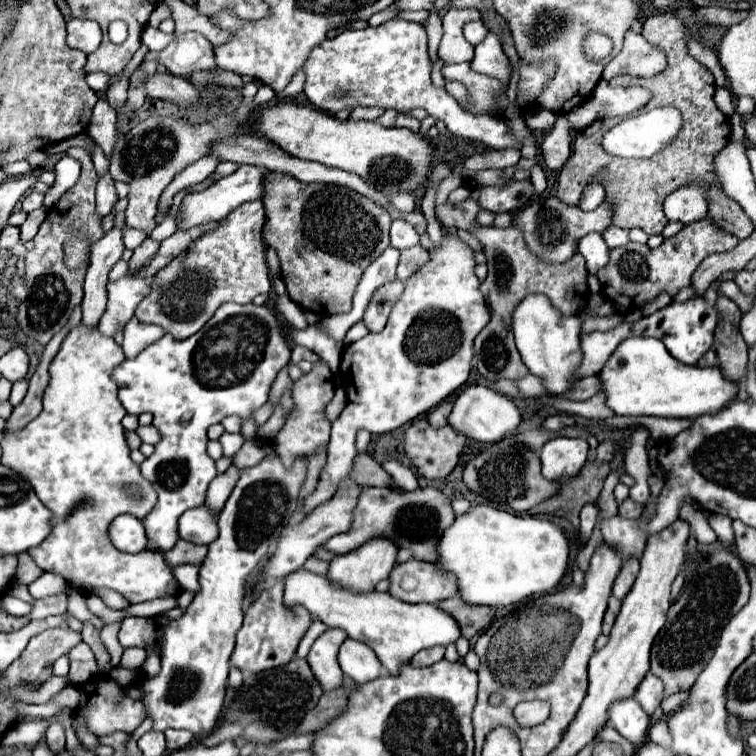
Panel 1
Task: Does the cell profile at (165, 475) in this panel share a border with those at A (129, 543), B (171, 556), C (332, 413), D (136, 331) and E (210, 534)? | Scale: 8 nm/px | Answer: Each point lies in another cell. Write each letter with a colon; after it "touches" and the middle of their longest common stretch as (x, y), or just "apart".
A: touches (145, 534)
B: touches (173, 546)
C: apart
D: touches (145, 346)
E: touches (181, 514)

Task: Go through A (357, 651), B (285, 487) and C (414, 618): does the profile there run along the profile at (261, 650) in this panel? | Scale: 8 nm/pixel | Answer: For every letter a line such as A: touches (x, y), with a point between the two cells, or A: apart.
A: apart
B: touches (235, 637)
C: touches (295, 605)

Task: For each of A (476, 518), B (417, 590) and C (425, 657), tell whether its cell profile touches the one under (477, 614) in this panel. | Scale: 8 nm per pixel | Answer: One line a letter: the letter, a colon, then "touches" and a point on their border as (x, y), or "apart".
A: touches (474, 604)
B: touches (446, 598)
C: apart

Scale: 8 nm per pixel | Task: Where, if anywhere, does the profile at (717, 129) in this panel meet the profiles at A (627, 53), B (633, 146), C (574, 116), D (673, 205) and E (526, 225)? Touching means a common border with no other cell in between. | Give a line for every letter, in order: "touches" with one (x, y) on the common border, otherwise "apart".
A: touches (650, 76)
B: touches (631, 157)
C: touches (634, 85)
D: touches (682, 186)
E: touches (564, 202)

